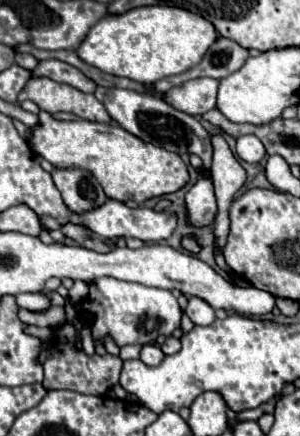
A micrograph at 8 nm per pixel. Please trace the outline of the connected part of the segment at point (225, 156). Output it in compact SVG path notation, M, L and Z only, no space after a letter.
M211 135L213 145L213 167L211 179L217 197L217 217L215 217L215 245L219 249L225 247L229 235L229 209L235 193L245 183L245 171L237 157L231 153L223 135Z

